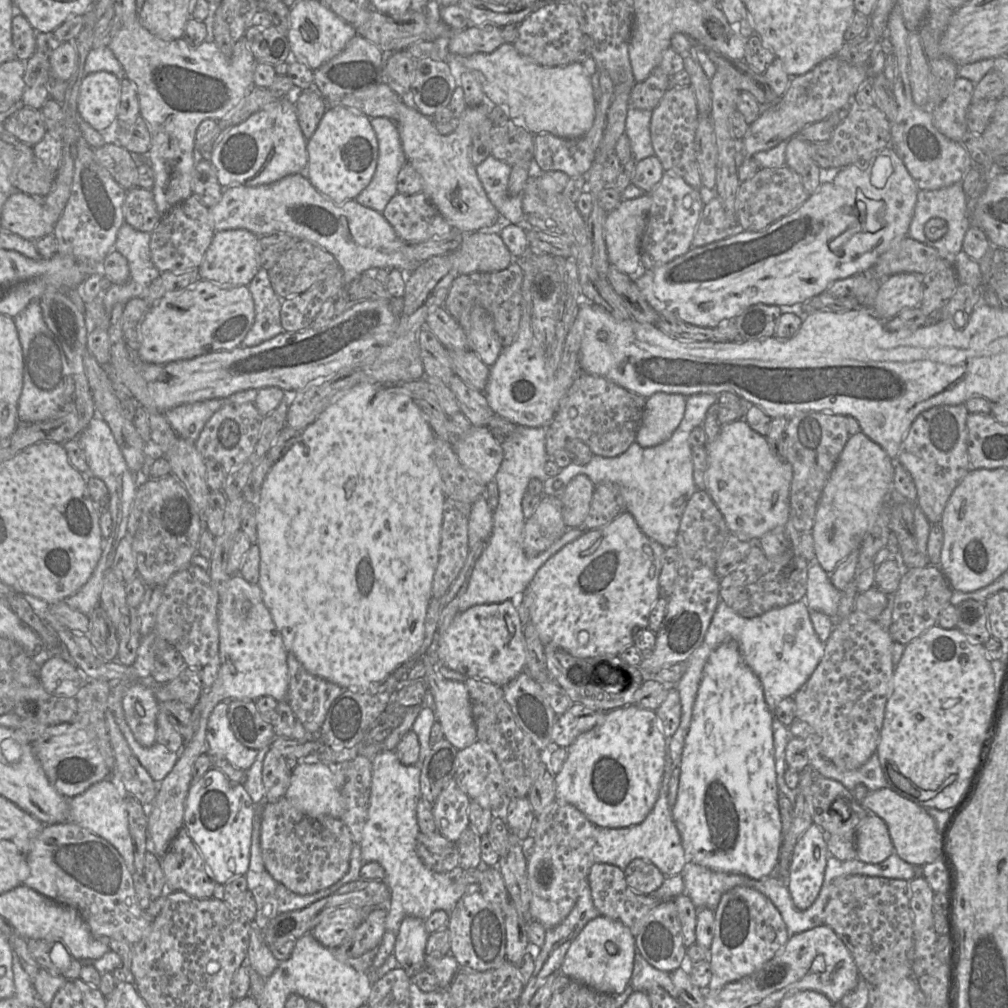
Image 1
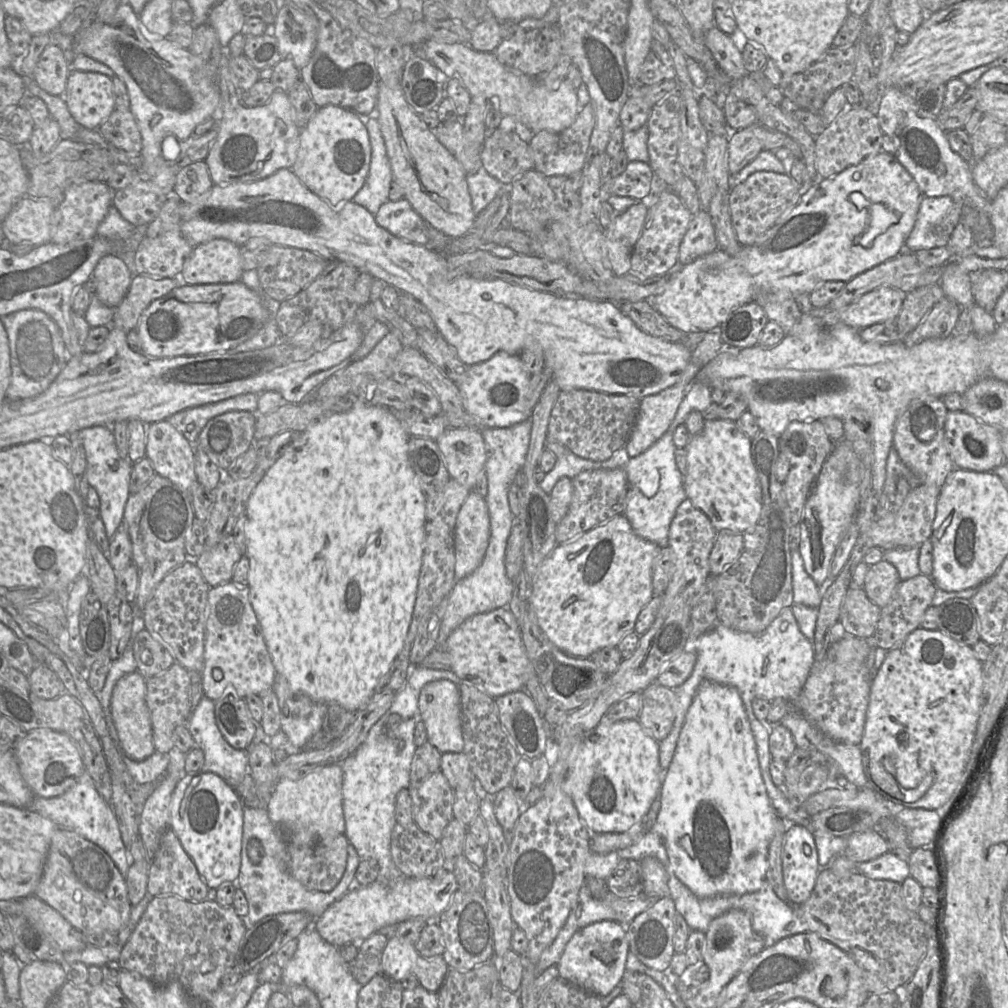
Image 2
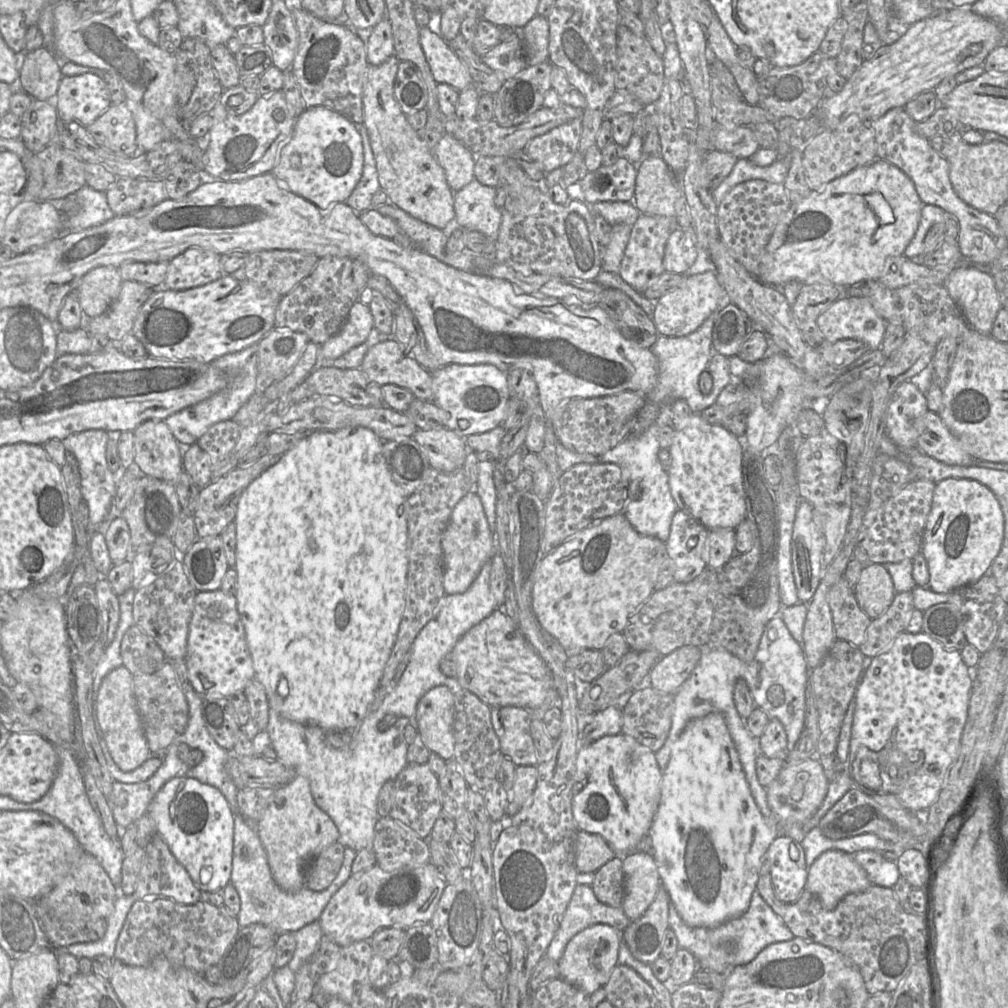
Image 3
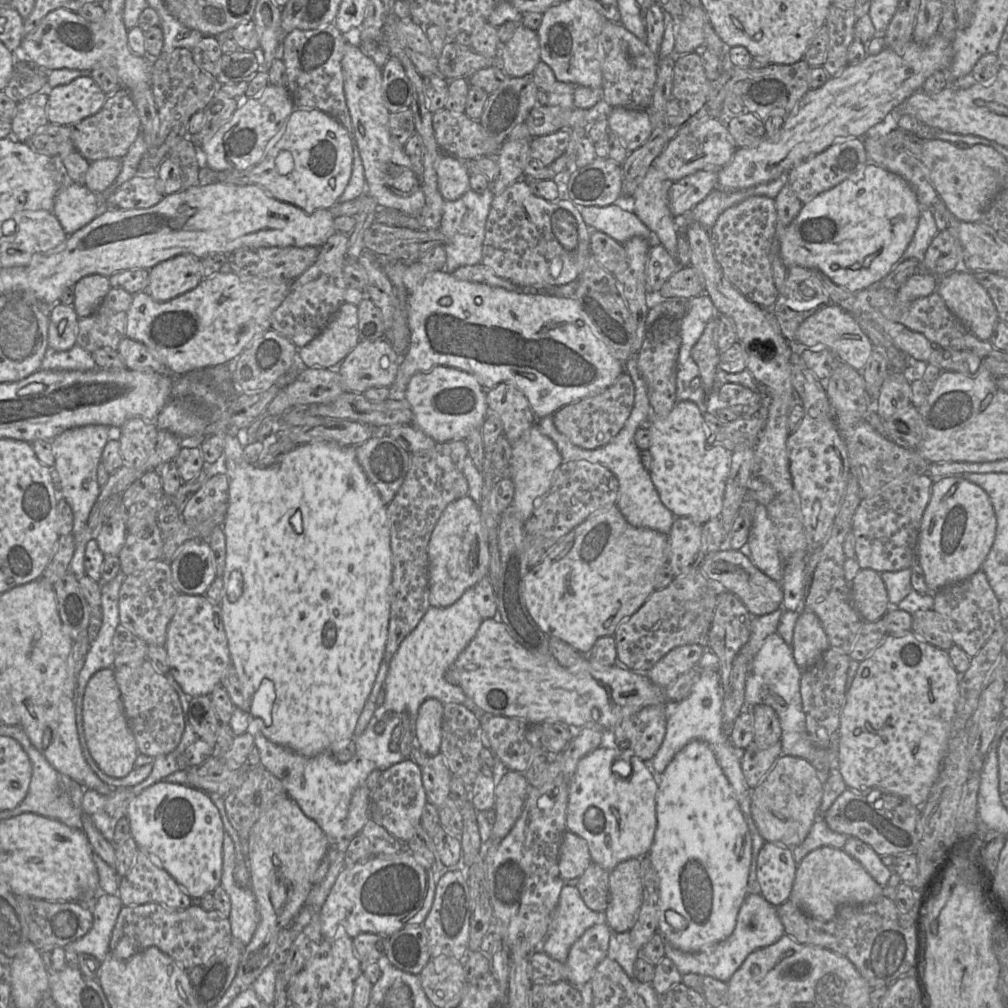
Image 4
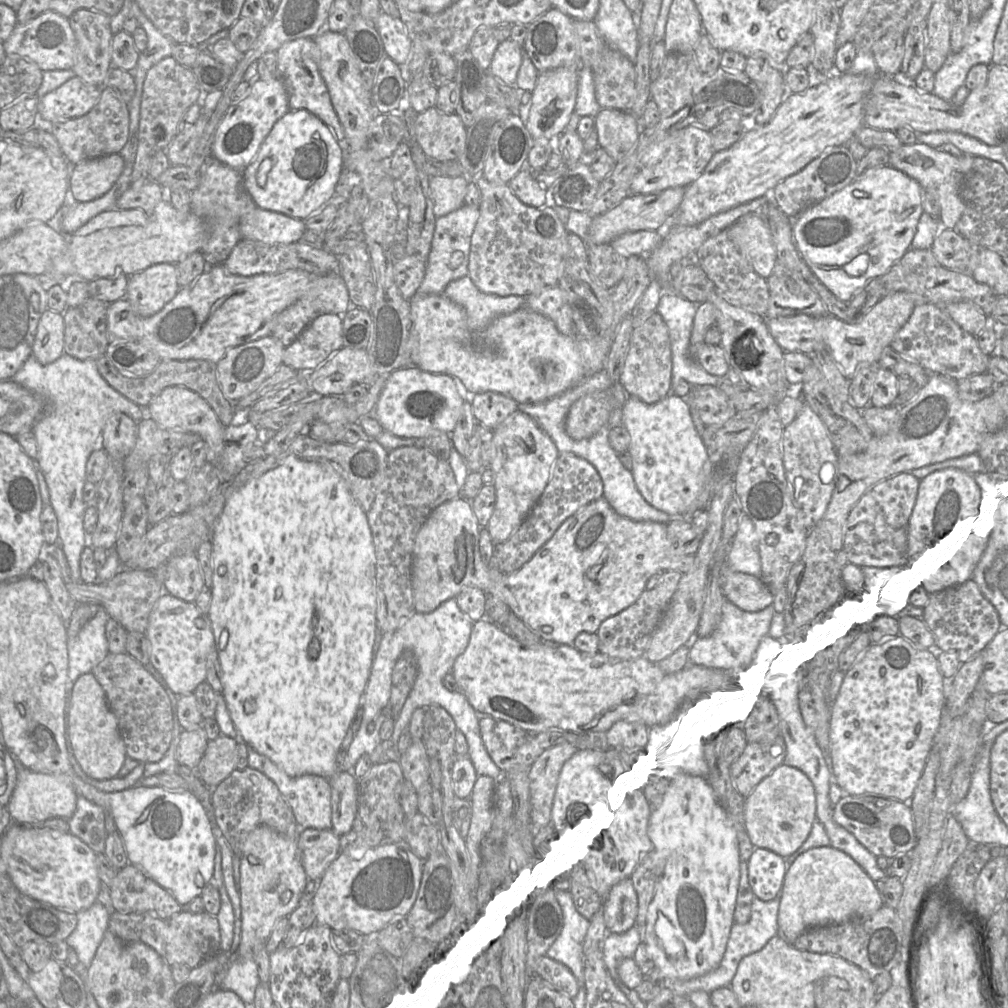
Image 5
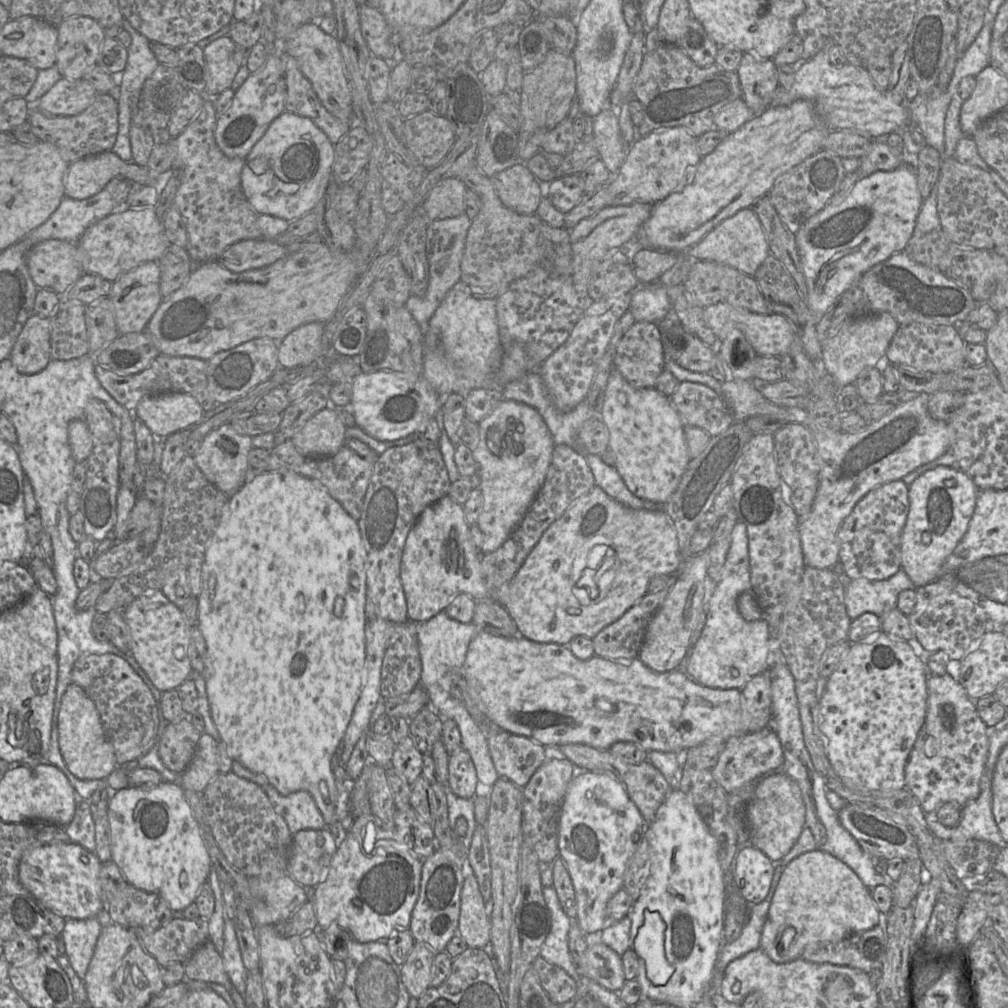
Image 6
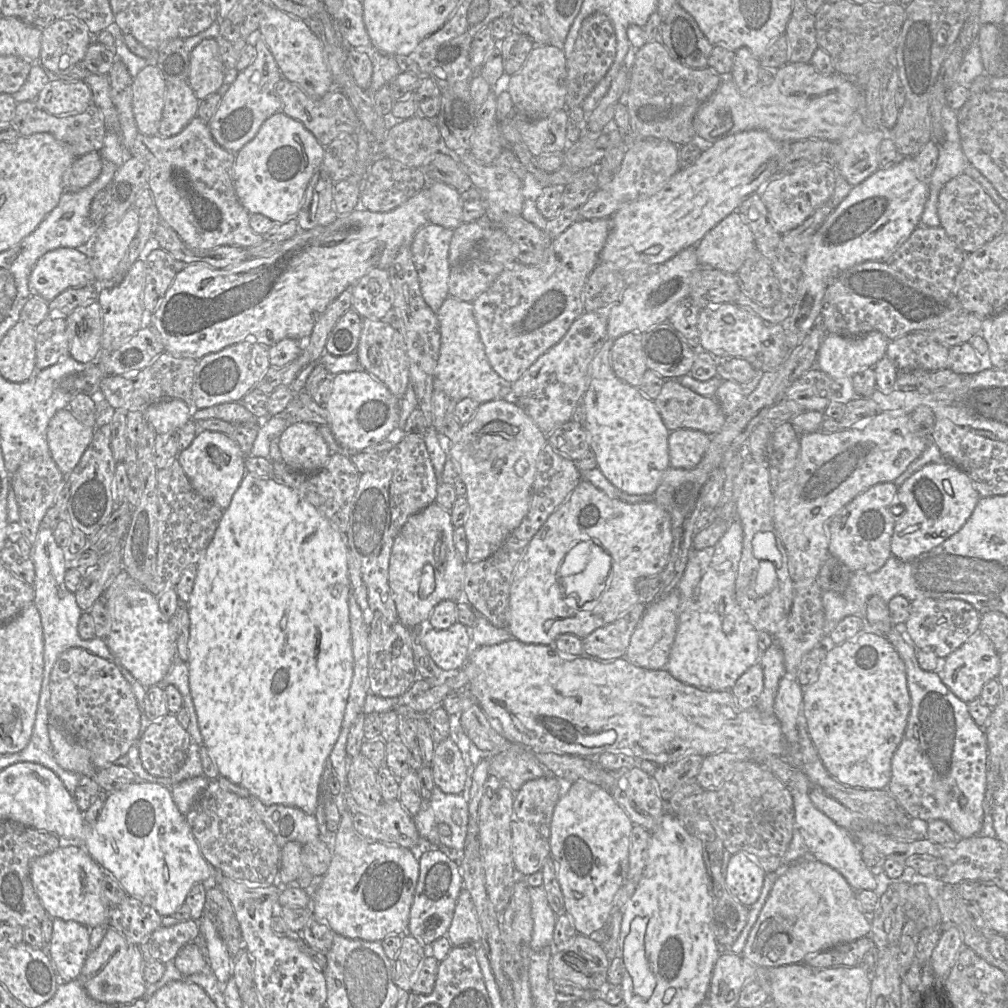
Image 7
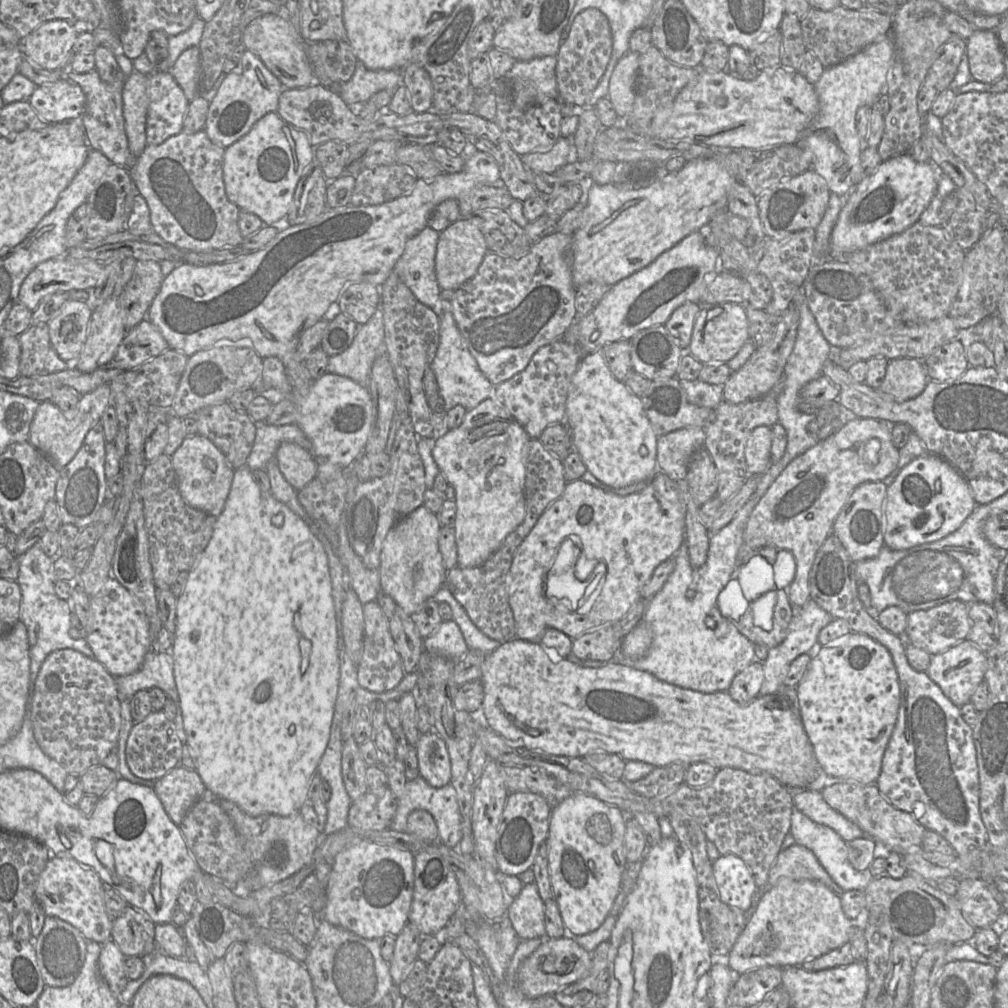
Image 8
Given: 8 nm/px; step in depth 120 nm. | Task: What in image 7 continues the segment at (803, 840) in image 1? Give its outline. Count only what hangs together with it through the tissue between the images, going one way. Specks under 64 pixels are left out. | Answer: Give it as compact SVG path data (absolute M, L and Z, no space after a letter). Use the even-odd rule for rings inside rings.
M737 852L728 861L725 883L730 894L742 905L749 907L759 897L765 871L744 852Z

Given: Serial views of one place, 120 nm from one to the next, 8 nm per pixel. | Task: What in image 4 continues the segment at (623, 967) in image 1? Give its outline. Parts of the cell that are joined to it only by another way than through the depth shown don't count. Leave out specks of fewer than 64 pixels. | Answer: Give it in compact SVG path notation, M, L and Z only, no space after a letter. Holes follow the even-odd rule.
M596 924L573 943L565 962L567 981L575 986L590 982L598 964L607 957L611 933L607 924Z

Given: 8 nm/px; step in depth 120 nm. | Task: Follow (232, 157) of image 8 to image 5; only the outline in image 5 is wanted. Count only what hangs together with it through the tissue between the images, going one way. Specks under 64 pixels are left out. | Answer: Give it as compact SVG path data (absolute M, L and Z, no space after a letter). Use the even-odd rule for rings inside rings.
M289 110L273 126L255 158L243 169L245 187L257 207L305 220L334 195L344 168L344 150L329 127L311 112Z

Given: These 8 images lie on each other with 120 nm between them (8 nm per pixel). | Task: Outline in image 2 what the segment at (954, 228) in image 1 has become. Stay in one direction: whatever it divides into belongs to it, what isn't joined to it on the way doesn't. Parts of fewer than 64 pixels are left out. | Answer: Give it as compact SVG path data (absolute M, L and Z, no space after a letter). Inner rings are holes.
M924 196L917 214L913 230L905 243L906 252L947 246L950 237L936 234L936 226L954 205L951 196Z

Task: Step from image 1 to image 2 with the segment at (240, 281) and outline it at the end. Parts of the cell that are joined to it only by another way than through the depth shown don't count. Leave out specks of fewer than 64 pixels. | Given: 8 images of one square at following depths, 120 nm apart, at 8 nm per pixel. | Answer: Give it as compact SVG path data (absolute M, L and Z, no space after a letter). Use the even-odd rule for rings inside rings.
M222 238L194 246L179 279L191 285L240 281L244 272L240 251L241 246Z

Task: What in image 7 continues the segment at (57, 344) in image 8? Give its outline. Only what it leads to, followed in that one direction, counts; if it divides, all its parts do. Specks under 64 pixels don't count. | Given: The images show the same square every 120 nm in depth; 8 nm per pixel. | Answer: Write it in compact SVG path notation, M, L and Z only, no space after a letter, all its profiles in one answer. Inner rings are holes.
M97 300L75 308L66 316L70 340L69 356L78 362L92 364L101 353L102 310Z

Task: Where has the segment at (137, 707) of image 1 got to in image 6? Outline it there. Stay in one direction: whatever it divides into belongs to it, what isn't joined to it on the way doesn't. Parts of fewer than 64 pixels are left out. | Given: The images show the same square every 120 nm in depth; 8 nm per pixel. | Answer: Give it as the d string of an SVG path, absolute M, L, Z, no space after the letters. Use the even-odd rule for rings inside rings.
M70 683L63 694L57 716L58 747L69 769L82 780L105 780L118 766L113 746L105 735L99 712L85 691Z

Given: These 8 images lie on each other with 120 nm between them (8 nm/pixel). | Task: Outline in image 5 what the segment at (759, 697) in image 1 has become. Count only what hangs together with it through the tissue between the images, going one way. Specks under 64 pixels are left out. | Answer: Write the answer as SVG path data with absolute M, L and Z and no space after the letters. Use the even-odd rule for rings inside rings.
M672 769L663 772L663 783L659 786L659 791L651 799L651 812L647 827L647 835L652 843L650 851L655 852L655 865L661 868L661 876L654 886L654 895L649 904L646 921L644 925L644 942L647 950L652 956L654 965L667 977L674 977L680 980L702 976L713 970L720 962L730 935L731 927L734 923L734 910L740 879L739 849L736 830L724 809L720 806L713 790L705 777L690 774L684 769Z

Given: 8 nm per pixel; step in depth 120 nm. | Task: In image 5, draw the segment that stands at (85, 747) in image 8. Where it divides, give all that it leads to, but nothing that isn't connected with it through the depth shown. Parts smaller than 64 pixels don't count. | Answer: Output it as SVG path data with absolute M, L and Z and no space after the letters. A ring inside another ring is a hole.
M108 653L91 673L103 688L109 707L115 715L126 755L140 764L157 762L164 757L173 739L176 709L165 689L127 653Z

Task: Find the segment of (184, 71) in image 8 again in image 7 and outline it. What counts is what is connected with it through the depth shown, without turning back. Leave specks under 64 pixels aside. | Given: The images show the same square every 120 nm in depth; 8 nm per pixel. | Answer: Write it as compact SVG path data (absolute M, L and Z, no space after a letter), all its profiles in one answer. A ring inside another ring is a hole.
M206 39L191 51L188 83L199 100L219 90L226 71L215 39Z

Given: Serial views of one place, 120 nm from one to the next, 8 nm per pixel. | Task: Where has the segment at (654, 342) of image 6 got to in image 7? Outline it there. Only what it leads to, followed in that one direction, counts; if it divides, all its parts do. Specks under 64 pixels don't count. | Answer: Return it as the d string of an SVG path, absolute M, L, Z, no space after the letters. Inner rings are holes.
M628 332L616 338L610 351L610 362L616 376L638 387L648 370L640 332Z

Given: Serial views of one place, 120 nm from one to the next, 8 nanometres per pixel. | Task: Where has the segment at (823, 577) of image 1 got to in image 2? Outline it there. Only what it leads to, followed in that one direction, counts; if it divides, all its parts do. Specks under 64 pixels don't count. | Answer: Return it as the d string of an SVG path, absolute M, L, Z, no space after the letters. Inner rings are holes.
M799 548L791 550L793 602L818 608L822 601L820 588L807 573Z

